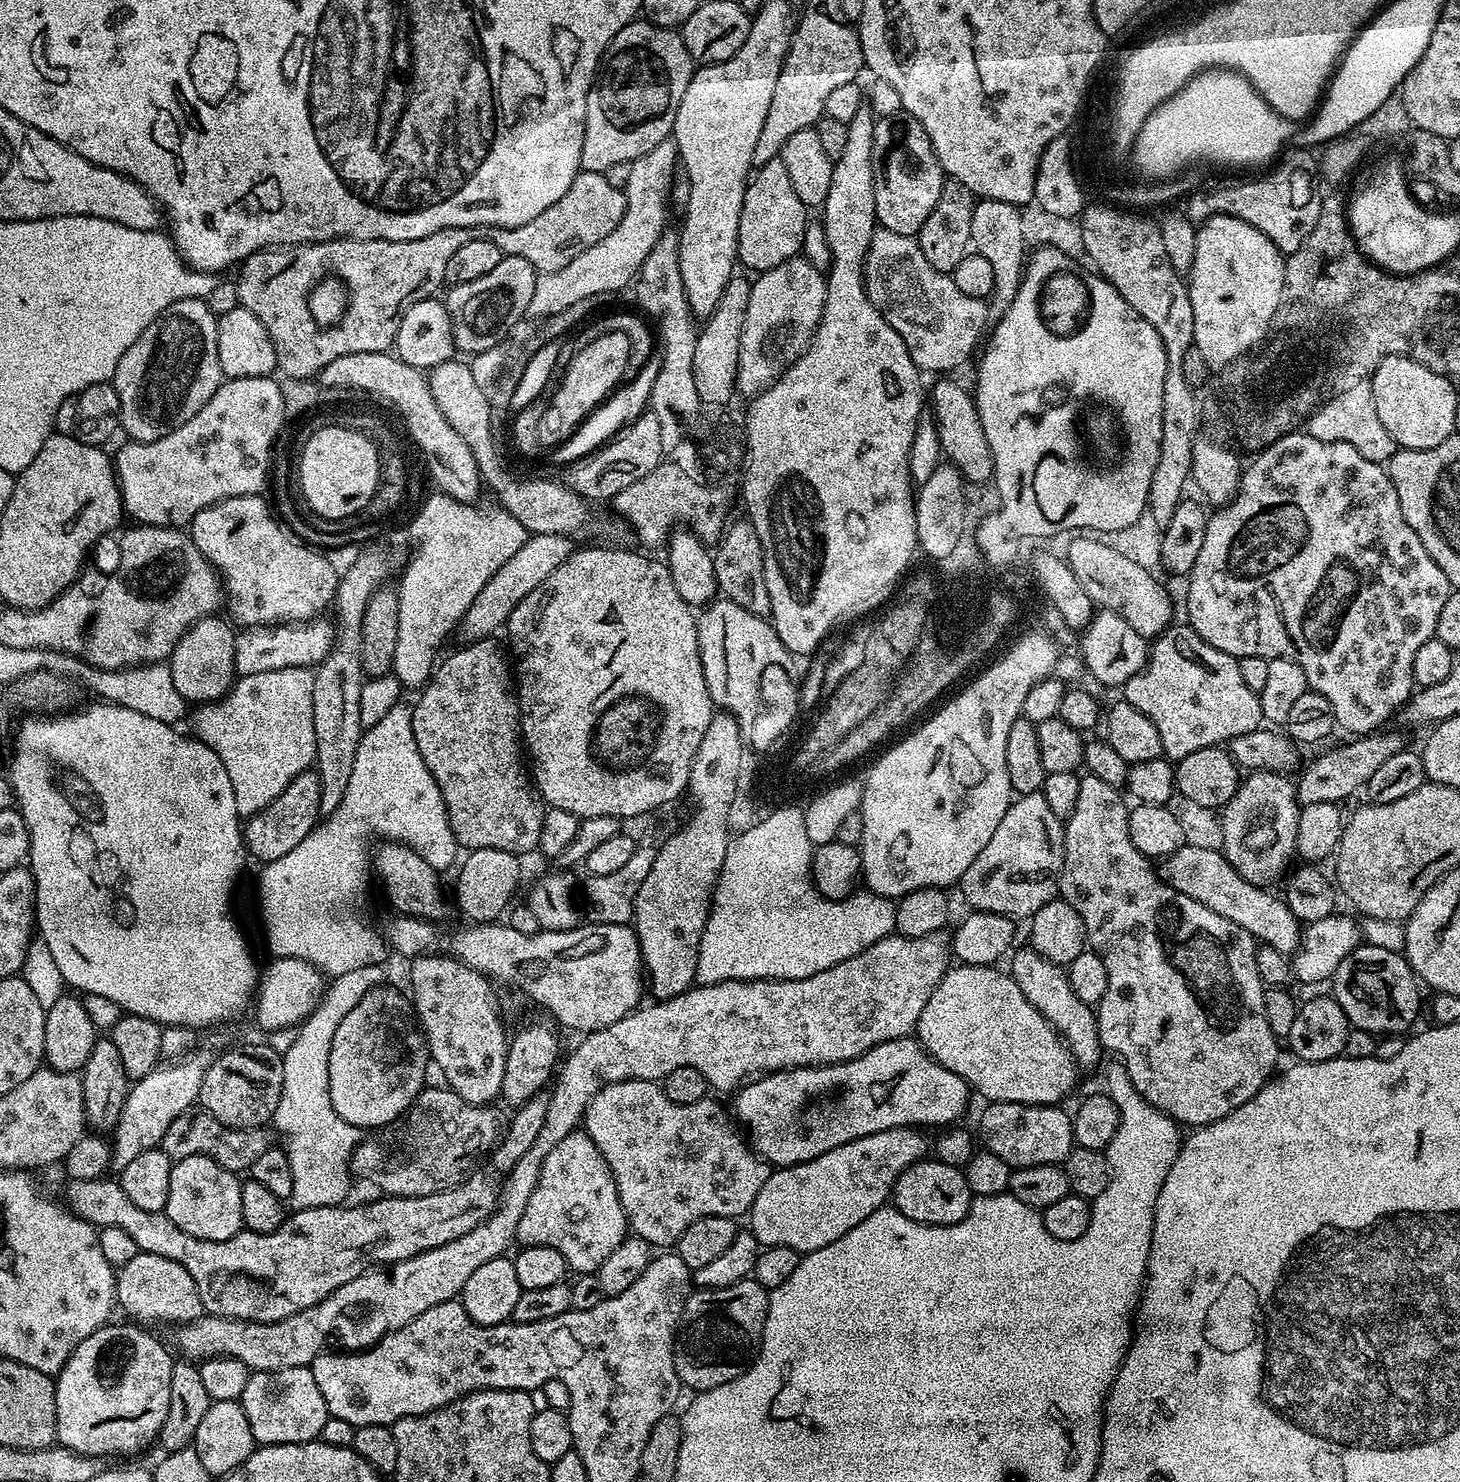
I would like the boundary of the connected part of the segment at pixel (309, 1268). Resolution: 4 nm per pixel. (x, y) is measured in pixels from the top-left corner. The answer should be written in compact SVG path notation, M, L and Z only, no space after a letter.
M484 1170L473 1173L468 1180L453 1188L435 1192L429 1196L386 1196L372 1200L365 1208L307 1208L301 1212L293 1211L270 1234L258 1234L247 1230L240 1231L222 1242L210 1242L178 1230L165 1212L141 1210L130 1202L126 1190L122 1190L119 1179L101 1178L99 1180L68 1180L63 1199L66 1207L78 1218L90 1222L96 1229L118 1226L130 1238L134 1238L137 1249L146 1254L159 1254L178 1262L194 1278L202 1306L209 1316L222 1316L225 1320L249 1320L252 1324L269 1324L290 1318L318 1302L322 1302L332 1291L346 1286L354 1278L365 1275L367 1264L386 1264L393 1266L401 1260L410 1259L420 1252L440 1247L464 1234L470 1234L479 1224L486 1223L500 1203L501 1185L496 1184L495 1175L487 1176Z

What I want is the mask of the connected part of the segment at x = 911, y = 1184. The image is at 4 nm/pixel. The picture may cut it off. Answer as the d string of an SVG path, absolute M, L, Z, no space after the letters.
M925 1158L911 1164L892 1187L891 1203L906 1218L919 1224L957 1224L966 1218L973 1202L973 1194L963 1171L946 1166L941 1160Z

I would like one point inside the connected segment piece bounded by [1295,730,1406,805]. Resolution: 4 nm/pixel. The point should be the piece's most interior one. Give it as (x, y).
(1339, 773)

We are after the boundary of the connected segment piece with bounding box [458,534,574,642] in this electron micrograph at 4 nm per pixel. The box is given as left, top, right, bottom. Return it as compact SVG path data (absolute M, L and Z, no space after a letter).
M529 535L522 550L518 550L514 558L510 558L503 564L490 578L490 582L486 582L486 586L478 590L478 598L470 602L470 608L466 610L466 614L460 619L458 625L458 636L461 636L461 641L471 642L495 637L496 631L499 628L501 631L507 625L508 616L514 610L514 606L518 606L518 602L526 598L526 594L534 590L534 586L542 586L542 582L546 582L546 578L550 578L550 574L554 574L554 570L558 570L558 566L562 566L562 562L566 562L566 558L570 558L573 551L574 540L571 536Z

